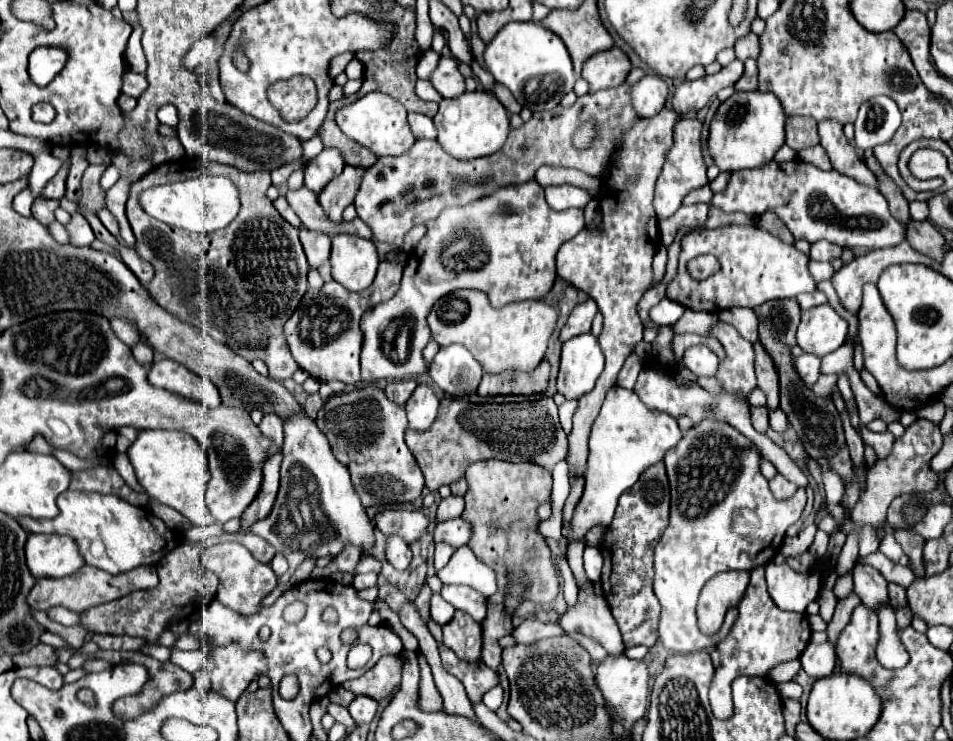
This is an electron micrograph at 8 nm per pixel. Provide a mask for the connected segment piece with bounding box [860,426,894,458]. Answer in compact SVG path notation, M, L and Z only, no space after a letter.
M860 426L860 432L862 432L862 436L864 436L864 442L866 442L866 444L870 444L870 446L876 450L878 458L886 458L886 456L892 452L894 436L892 436L890 432L876 434L876 432L870 432L870 430L866 430L864 426Z

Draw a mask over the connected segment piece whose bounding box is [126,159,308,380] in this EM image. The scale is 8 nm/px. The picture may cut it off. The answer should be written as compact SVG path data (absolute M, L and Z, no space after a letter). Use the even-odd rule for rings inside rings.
M179 159L160 164L132 184L130 198L126 202L126 216L136 236L136 252L156 268L150 282L150 294L156 304L174 312L172 316L178 316L182 322L192 324L214 340L230 346L248 362L256 358L264 360L270 370L270 378L286 380L298 370L298 364L292 360L282 328L308 290L308 260L302 250L298 230L294 230L292 224L286 224L266 198L270 172L240 172L214 162L199 168L194 167L196 162ZM202 174L228 176L240 190L242 208L236 220L226 228L202 236L158 222L142 210L138 198L144 190L178 184ZM208 308L208 324L204 324Z

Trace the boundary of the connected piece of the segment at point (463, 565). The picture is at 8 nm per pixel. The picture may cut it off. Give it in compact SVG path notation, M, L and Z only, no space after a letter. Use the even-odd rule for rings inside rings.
M468 546L458 548L450 562L436 572L436 576L442 580L442 584L470 586L478 590L484 598L490 598L498 592L496 572L488 564L480 562Z

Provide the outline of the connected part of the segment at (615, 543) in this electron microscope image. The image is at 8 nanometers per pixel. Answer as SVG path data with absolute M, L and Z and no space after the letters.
M654 464L654 468L648 468L640 478L644 478L644 484L638 482L638 486L620 496L614 520L608 526L600 548L604 556L604 568L602 568L604 598L612 610L612 616L618 622L626 648L638 644L650 648L658 640L656 626L660 618L660 604L652 590L652 576L654 576L652 554L660 534L668 524L668 510L670 510L670 488L664 464Z

